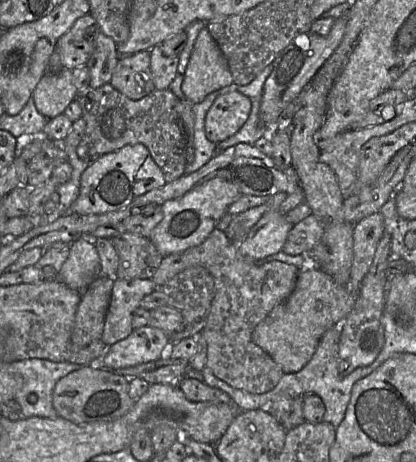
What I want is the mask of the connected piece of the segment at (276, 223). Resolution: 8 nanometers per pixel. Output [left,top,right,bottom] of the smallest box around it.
[238,192,294,261]

